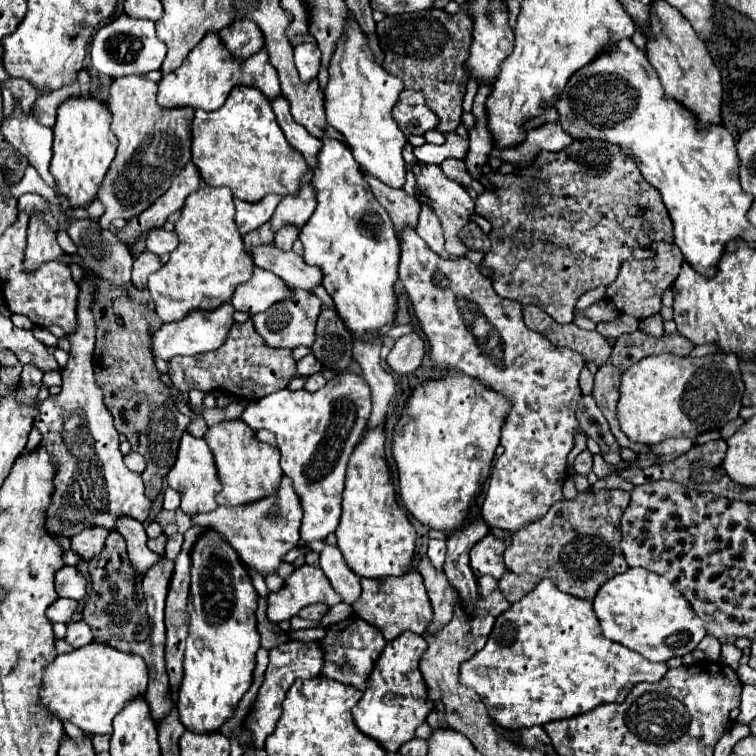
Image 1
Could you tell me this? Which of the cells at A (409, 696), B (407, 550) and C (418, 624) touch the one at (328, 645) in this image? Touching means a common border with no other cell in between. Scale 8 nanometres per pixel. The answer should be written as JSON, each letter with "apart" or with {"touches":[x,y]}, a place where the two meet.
{"A":{"touches":[373,665]},"B":"apart","C":{"touches":[373,626]}}

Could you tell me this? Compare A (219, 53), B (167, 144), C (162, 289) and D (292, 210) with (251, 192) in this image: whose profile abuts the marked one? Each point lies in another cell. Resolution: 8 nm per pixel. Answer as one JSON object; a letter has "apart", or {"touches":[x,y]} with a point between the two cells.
{"A":{"touches":[229,93]},"B":{"touches":[190,135]},"C":{"touches":[220,186]},"D":{"touches":[297,189]}}

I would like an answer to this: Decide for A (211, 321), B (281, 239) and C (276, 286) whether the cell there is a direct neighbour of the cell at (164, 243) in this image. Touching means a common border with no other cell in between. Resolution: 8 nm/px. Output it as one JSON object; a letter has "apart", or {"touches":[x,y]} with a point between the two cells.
{"A":"apart","B":"apart","C":"apart"}

